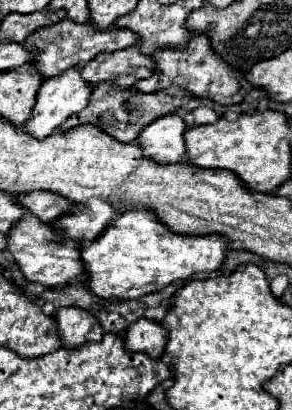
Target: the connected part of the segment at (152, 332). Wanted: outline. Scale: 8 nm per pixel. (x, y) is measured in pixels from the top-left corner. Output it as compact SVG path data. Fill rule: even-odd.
M141 317L133 325L129 325L125 333L125 349L127 351L143 351L151 357L161 357L167 345L169 331L153 319Z

